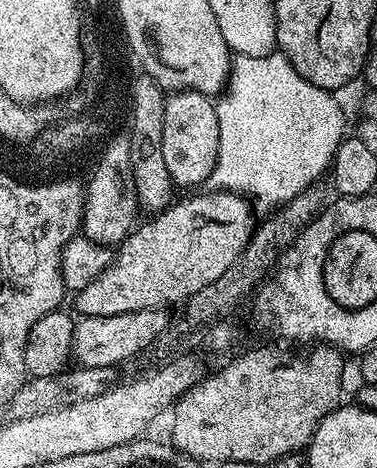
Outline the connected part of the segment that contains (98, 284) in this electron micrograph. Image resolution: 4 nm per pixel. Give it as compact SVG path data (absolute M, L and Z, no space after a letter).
M211 192L200 194L197 198L188 198L185 202L173 201L166 210L155 215L152 222L141 221L136 229L121 242L107 268L86 288L75 295L76 306L83 317L118 316L122 312L138 312L139 310L158 310L169 308L177 302L183 304L194 296L194 292L202 292L206 284L214 284L234 260L246 248L252 238L254 210L241 195L227 192Z

